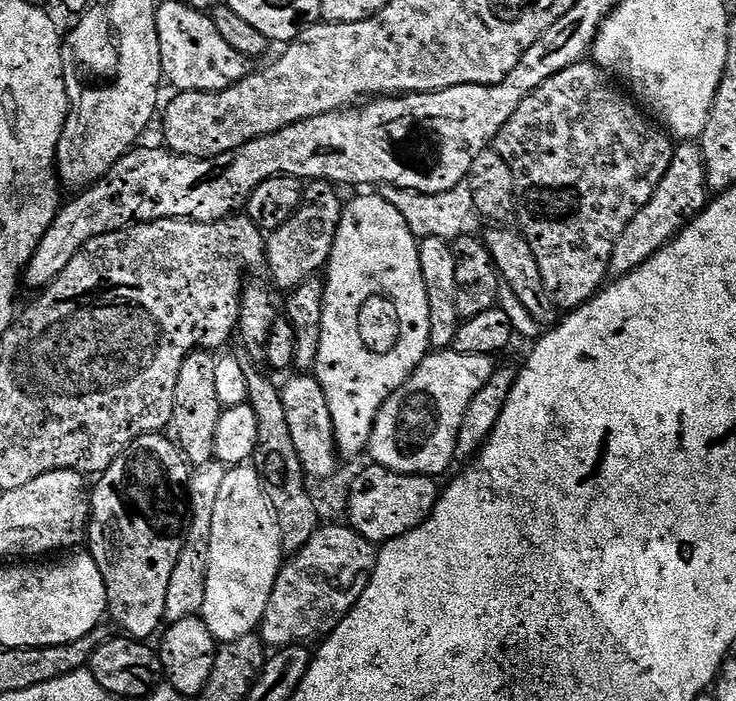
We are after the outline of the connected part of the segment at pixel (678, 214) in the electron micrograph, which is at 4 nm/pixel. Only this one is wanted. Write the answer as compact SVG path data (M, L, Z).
M680 142L675 145L672 161L658 182L648 205L626 226L624 233L614 246L610 272L613 277L633 272L646 258L650 258L659 248L666 246L679 234L680 229L698 213L704 211L710 199L710 189L706 182L704 155L699 143Z

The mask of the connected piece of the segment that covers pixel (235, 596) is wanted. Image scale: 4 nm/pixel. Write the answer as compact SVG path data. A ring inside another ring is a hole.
M248 462L229 467L227 471L216 488L216 497L213 498L212 509L210 509L212 521L208 535L208 569L204 601L199 611L210 634L217 642L237 640L243 636L251 636L257 631L256 627L259 626L268 603L271 600L273 603L282 563L280 527L276 521L276 511L268 501L268 491L264 489L261 473Z

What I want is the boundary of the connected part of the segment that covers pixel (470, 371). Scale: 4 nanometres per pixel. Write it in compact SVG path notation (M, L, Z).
M432 350L424 357L410 378L378 410L372 433L366 449L371 463L380 464L388 472L398 474L418 474L440 478L440 475L454 464L458 430L466 423L464 416L468 407L476 400L476 395L487 386L496 372L495 359L492 356L462 354L455 350Z

